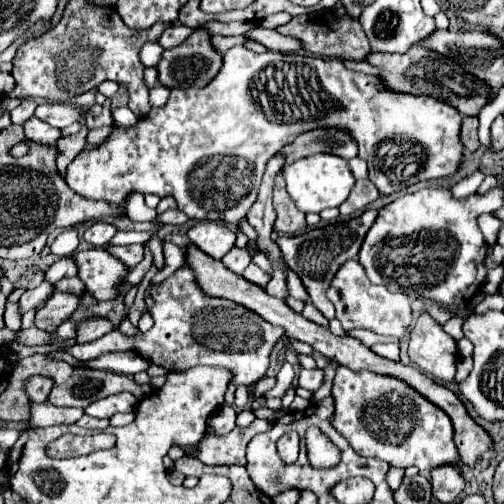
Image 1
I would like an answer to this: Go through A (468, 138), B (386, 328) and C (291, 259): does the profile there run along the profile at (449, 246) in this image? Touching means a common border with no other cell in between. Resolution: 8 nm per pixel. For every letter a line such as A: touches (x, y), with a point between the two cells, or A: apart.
A: apart
B: touches (381, 284)
C: touches (367, 232)

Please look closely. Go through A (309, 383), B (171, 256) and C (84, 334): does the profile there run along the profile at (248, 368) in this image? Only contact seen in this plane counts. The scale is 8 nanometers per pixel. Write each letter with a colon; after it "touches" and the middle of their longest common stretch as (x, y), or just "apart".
A: apart
B: touches (168, 275)
C: touches (96, 339)

